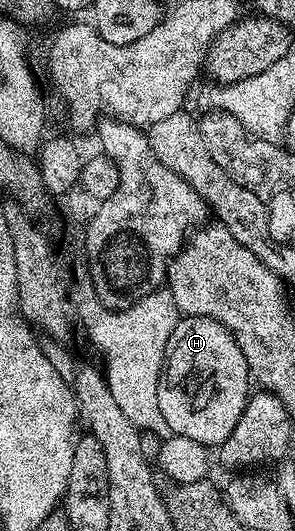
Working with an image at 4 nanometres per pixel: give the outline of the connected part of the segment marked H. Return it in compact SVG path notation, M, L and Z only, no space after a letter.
M184 316L165 346L165 364L156 392L170 434L218 447L231 435L244 411L251 376L238 343L223 324L211 318Z

